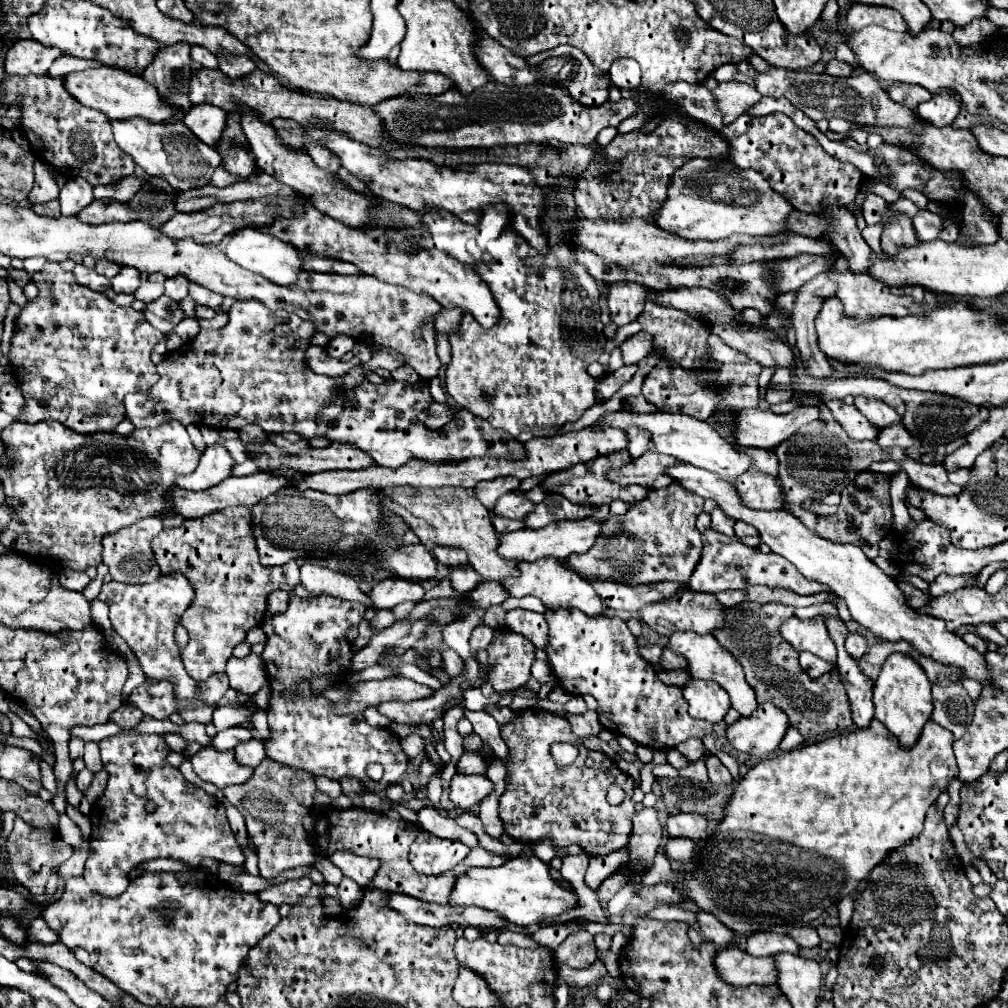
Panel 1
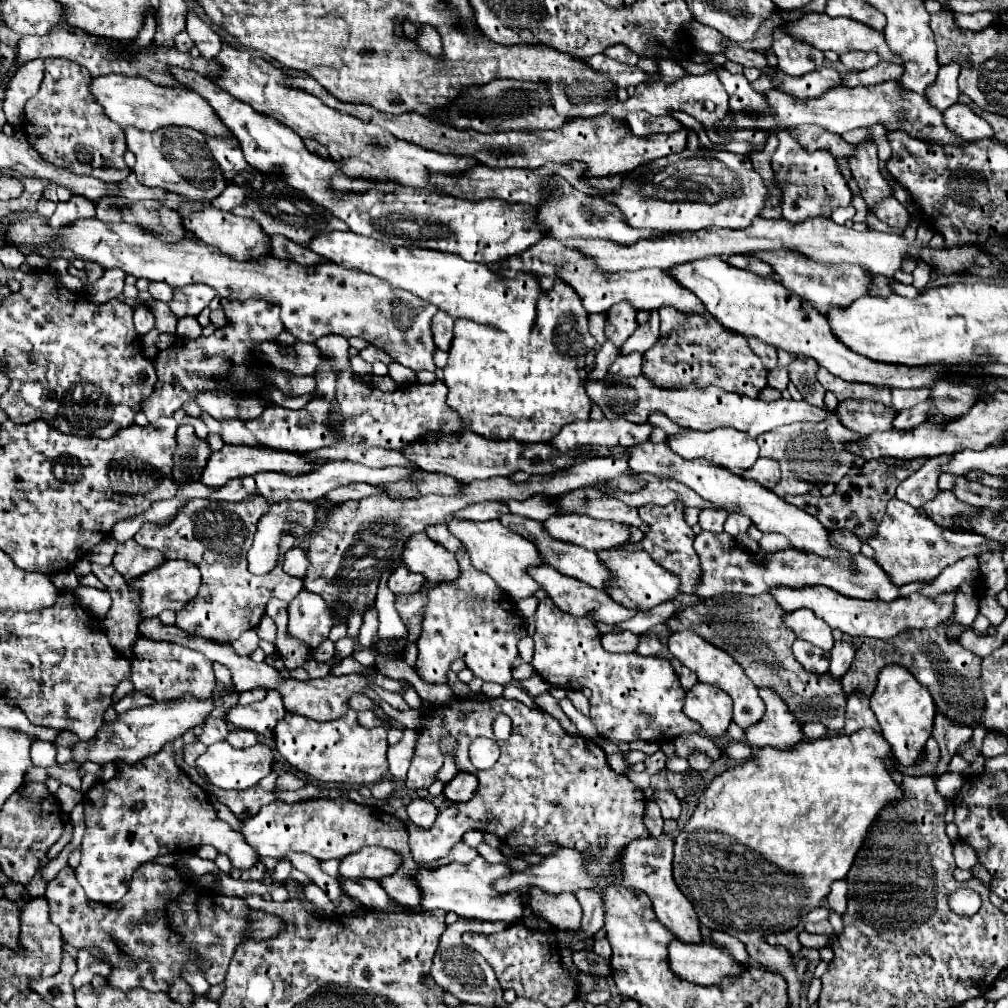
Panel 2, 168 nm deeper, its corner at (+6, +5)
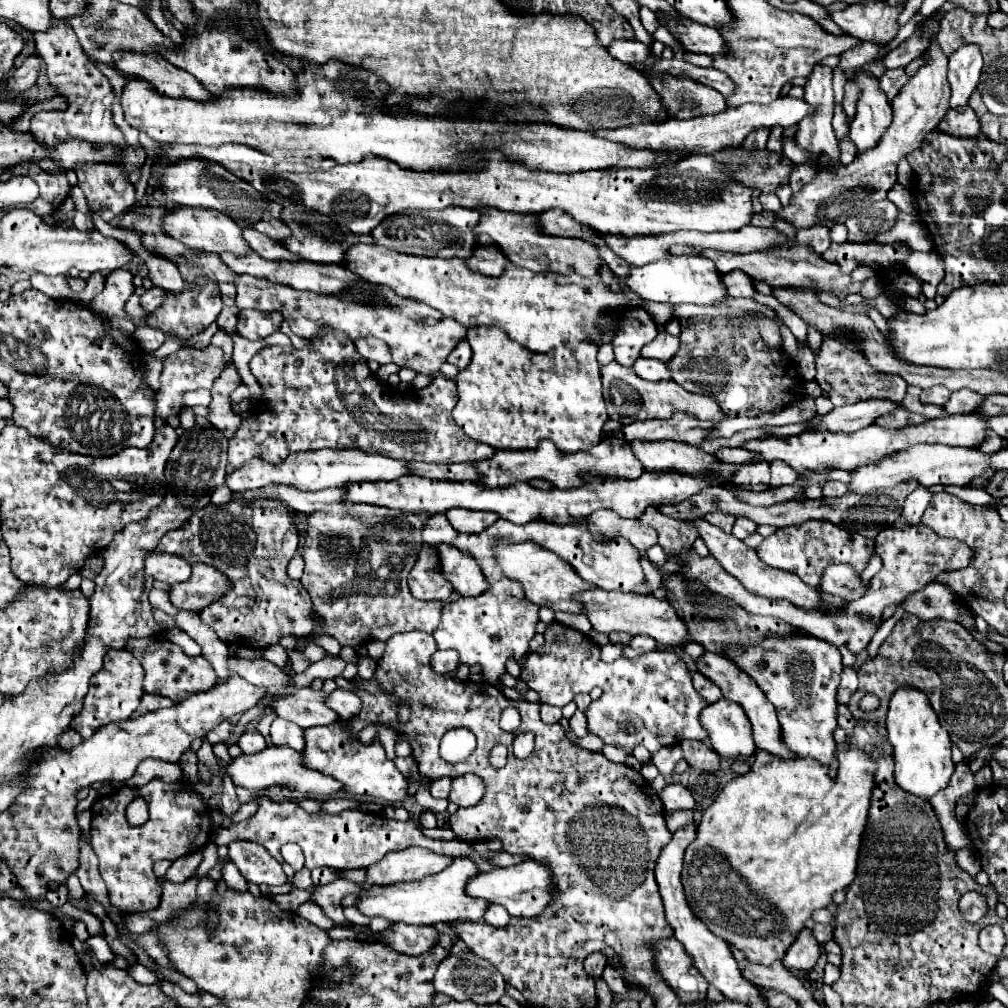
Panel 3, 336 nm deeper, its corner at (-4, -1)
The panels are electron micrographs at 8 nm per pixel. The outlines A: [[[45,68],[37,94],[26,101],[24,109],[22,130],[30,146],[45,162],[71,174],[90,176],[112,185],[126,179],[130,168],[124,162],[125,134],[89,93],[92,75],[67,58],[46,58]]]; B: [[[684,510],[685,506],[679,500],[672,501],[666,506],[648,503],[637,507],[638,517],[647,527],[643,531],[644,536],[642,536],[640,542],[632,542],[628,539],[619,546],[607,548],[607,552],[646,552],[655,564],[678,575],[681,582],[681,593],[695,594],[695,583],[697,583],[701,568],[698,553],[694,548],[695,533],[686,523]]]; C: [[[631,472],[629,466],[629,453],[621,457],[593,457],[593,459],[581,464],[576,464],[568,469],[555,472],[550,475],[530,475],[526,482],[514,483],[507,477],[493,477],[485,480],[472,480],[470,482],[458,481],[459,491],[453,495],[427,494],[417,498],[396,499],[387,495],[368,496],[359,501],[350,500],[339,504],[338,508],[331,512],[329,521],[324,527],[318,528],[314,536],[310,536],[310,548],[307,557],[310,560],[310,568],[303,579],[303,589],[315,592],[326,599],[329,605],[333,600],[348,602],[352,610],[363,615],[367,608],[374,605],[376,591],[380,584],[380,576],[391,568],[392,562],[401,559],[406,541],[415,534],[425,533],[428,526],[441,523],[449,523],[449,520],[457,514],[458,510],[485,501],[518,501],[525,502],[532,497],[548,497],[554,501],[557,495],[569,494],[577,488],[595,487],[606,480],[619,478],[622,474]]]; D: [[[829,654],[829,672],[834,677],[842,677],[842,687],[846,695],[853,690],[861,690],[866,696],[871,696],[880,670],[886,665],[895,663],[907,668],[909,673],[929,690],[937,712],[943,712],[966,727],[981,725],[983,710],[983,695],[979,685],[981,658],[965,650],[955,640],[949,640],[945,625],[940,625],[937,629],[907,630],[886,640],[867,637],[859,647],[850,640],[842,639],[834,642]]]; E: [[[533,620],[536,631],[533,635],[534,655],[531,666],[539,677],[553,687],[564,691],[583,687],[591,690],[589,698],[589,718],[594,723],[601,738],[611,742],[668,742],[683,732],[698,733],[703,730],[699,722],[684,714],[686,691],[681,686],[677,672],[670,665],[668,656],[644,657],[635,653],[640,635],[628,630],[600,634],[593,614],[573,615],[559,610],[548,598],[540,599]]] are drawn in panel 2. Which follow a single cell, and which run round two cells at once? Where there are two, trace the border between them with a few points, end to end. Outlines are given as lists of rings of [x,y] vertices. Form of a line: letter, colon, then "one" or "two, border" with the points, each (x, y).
A: one
B: one
C: one
D: two, border (857, 647), (849, 668), (843, 674), (843, 677)
E: two, border (602, 635), (601, 645), (607, 651), (634, 653)

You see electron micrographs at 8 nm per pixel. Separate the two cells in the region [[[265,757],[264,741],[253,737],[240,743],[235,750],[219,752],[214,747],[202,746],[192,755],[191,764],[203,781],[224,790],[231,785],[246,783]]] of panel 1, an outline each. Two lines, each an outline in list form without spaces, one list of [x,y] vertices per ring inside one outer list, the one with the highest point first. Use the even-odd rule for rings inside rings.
[[[255,737],[235,748],[235,759],[241,766],[256,768],[265,757],[264,741]]]
[[[211,746],[192,755],[193,771],[206,782],[213,783],[218,789],[244,784],[252,777],[254,767],[241,766],[235,759],[235,750],[219,752]]]

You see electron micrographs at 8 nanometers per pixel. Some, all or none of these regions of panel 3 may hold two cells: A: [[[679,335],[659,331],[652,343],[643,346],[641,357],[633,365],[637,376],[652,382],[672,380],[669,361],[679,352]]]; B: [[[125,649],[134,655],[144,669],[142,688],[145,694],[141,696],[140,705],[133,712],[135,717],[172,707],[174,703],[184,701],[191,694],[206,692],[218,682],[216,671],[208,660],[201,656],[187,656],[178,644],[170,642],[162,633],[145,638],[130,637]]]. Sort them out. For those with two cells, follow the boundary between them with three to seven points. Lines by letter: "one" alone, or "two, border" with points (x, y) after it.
A: two, border (641, 357), (659, 359), (667, 364)
B: two, border (145, 693), (158, 693), (174, 702)

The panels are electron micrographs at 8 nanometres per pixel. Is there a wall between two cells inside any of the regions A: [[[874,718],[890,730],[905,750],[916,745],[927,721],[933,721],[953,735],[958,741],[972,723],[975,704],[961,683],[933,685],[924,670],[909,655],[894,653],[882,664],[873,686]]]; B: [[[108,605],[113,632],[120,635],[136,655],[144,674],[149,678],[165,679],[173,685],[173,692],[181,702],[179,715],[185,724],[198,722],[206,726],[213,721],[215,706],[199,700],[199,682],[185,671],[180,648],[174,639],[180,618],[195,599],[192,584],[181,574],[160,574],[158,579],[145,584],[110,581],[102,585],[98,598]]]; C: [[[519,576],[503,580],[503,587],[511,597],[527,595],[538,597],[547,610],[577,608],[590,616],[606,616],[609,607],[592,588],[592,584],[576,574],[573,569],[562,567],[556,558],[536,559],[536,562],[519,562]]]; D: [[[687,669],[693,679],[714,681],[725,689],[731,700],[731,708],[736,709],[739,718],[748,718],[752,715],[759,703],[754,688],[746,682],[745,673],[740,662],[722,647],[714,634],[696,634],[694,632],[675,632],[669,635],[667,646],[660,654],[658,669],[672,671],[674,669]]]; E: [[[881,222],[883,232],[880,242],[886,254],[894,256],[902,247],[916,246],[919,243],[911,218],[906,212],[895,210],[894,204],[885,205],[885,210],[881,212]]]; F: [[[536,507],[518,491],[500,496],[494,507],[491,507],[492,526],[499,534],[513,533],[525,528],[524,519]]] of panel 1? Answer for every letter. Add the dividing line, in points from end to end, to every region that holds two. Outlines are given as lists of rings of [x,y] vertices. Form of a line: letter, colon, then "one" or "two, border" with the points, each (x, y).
A: two, border (933, 685), (930, 689), (933, 702), (931, 719)
B: one
C: one
D: two, border (666, 647), (680, 653), (686, 659), (687, 668)
E: one
F: two, border (492, 515), (507, 518), (522, 520)

